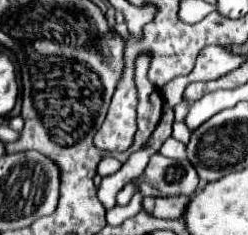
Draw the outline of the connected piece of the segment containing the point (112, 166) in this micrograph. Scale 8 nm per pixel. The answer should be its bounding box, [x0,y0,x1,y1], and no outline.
[97,156,121,178]

